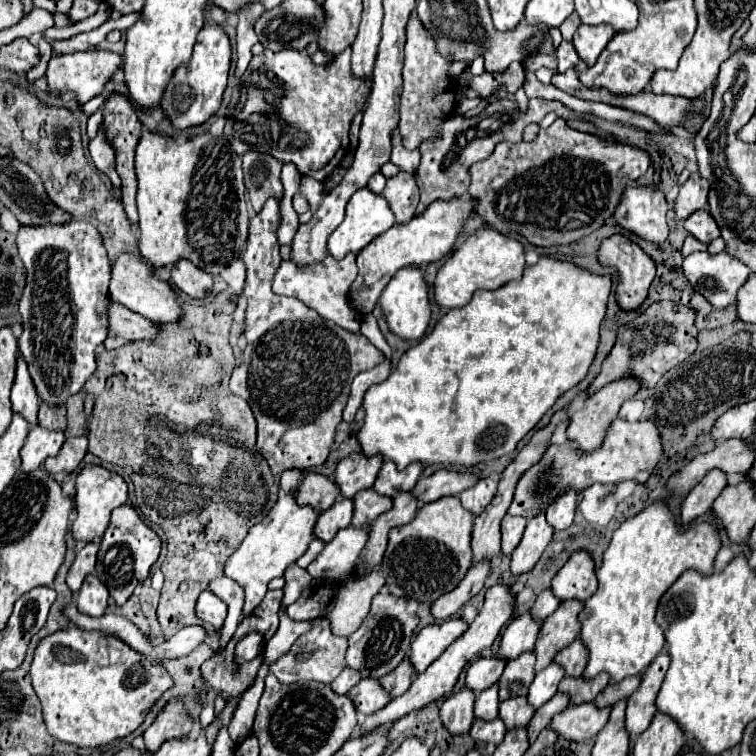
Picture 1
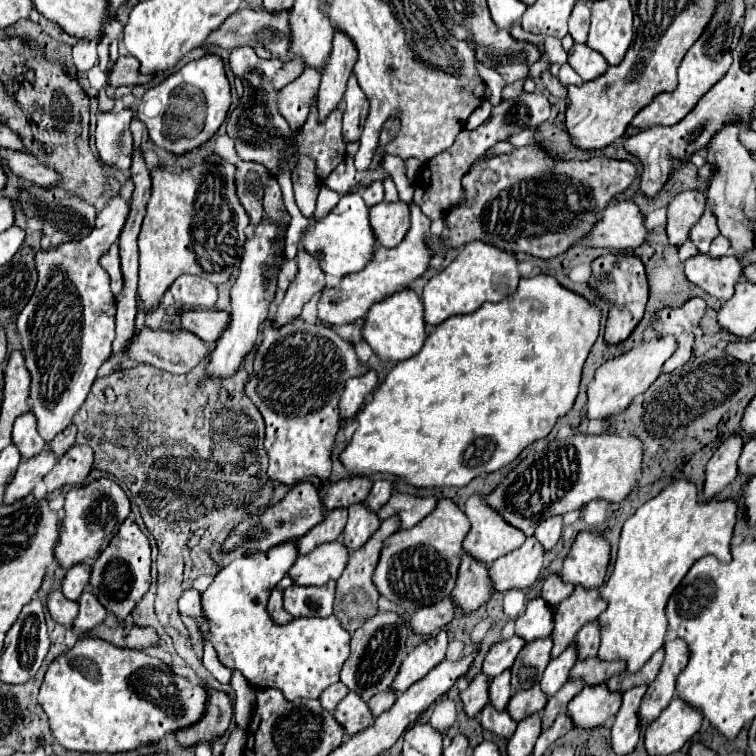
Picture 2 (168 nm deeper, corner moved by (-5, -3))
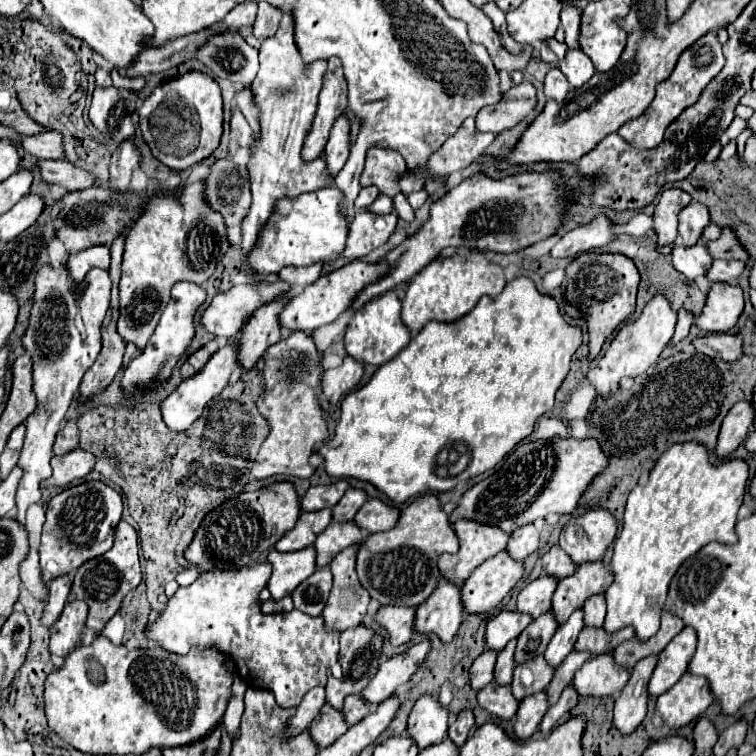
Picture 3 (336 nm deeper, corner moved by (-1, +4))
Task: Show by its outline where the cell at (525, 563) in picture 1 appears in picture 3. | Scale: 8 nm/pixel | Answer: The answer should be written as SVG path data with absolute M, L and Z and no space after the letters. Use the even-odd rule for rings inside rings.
M507 551L489 557L463 585L463 605L467 613L485 613L501 603L501 599L523 577L523 561L511 561Z

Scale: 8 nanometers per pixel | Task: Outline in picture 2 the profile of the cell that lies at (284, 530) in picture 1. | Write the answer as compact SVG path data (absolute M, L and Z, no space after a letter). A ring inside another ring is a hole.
M285 542L267 552L255 552L251 556L239 558L219 570L211 586L201 592L201 614L209 622L209 642L213 644L217 658L223 666L239 670L253 688L277 688L283 696L293 702L297 698L317 698L329 684L339 682L339 672L349 658L351 634L339 624L335 616L329 618L296 618L291 622L275 624L267 614L269 592L287 574L287 568L297 560L297 544Z

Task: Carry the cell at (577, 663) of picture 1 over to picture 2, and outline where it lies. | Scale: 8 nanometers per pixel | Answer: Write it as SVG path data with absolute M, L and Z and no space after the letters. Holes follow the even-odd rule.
M597 620L587 622L579 634L577 634L577 644L579 644L579 658L587 658L587 656L597 656L597 648L599 648L599 640L601 640L601 626Z

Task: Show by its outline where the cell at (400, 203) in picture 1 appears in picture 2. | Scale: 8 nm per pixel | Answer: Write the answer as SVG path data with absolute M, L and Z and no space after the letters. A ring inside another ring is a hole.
M381 202L369 210L369 222L377 244L393 248L403 240L411 226L409 206L403 202Z

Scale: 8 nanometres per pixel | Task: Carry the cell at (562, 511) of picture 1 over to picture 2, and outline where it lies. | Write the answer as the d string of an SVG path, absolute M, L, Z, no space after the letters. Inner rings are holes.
M557 516L557 518L547 518L547 520L543 520L543 522L535 528L535 534L533 534L533 536L535 536L537 542L545 548L545 552L551 550L551 548L557 544L559 536L561 536L561 518Z

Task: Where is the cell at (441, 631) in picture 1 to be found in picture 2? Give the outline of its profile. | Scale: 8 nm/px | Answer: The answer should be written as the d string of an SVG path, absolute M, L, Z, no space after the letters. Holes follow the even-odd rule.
M441 630L435 638L431 636L429 640L415 646L399 666L399 672L391 684L393 692L405 692L411 684L421 680L429 670L433 670L443 660L447 642L447 632Z

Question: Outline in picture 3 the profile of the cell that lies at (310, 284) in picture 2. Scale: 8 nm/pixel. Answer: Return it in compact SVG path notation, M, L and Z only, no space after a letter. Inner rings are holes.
M285 293L279 301L271 301L271 305L263 305L251 315L251 321L239 333L239 365L251 369L259 357L263 357L265 349L279 341L281 325L279 325L279 309L287 305L289 295Z

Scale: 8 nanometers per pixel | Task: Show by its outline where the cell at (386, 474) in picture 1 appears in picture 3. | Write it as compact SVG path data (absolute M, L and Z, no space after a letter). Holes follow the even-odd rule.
M349 489L339 505L333 507L333 519L335 521L351 521L359 507L367 501L367 493L363 489Z

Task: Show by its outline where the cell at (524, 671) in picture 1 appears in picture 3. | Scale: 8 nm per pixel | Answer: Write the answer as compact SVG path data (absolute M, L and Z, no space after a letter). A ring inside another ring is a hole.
M551 611L533 619L531 625L517 639L515 665L521 665L523 661L531 661L531 657L541 655L551 637L555 635L555 631L557 631L557 621Z

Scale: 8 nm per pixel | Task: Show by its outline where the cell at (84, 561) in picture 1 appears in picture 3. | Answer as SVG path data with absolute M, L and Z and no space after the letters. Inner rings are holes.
M57 577L55 581L49 583L49 599L45 605L45 613L43 613L43 625L49 627L53 621L59 619L59 613L63 611L65 603L67 603L67 595L71 593L71 581L73 577Z

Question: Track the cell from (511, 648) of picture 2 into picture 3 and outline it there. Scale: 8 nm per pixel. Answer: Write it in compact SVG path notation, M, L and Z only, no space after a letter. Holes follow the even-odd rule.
M501 611L497 617L493 617L487 623L485 629L485 649L491 651L503 651L505 645L511 639L517 639L525 627L531 623L529 615L523 613L509 613L509 611Z

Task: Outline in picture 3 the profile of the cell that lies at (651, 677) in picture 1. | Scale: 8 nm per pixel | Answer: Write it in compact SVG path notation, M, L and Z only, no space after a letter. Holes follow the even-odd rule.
M685 627L675 639L659 653L657 667L649 679L647 691L651 697L663 695L667 689L671 689L687 671L687 665L695 653L697 635L693 627Z

